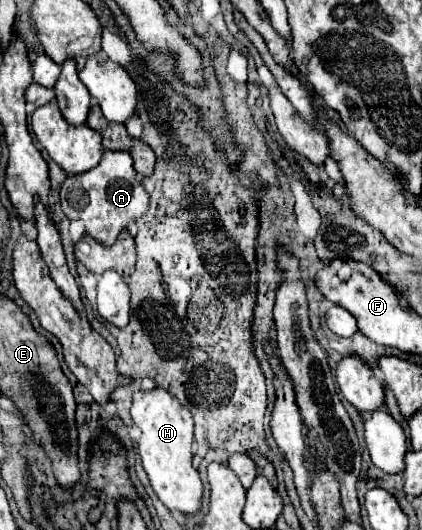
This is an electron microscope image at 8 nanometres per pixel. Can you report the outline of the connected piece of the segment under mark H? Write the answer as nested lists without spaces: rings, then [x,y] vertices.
[[[153,387],[151,391],[137,389],[133,391],[131,419],[141,429],[141,437],[137,441],[137,453],[141,457],[143,469],[149,475],[151,487],[169,509],[179,509],[181,513],[195,513],[201,505],[203,485],[199,473],[191,465],[191,443],[193,443],[193,417],[179,403],[175,395],[171,395],[163,387]]]

